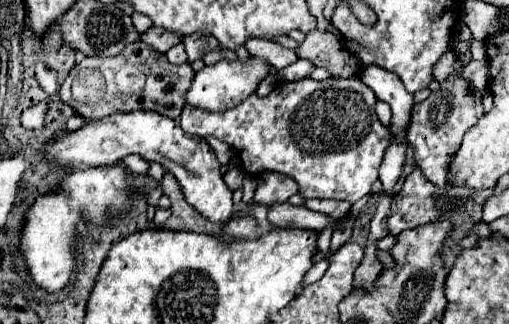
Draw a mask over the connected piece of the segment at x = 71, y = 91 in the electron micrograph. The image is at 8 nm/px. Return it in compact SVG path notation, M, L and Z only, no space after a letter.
M142 41L128 43L120 55L96 59L84 57L62 83L62 101L68 103L78 115L88 119L102 119L112 111L156 111L164 117L176 119L184 109L184 95L192 83L192 67L172 65L164 53L152 51Z

